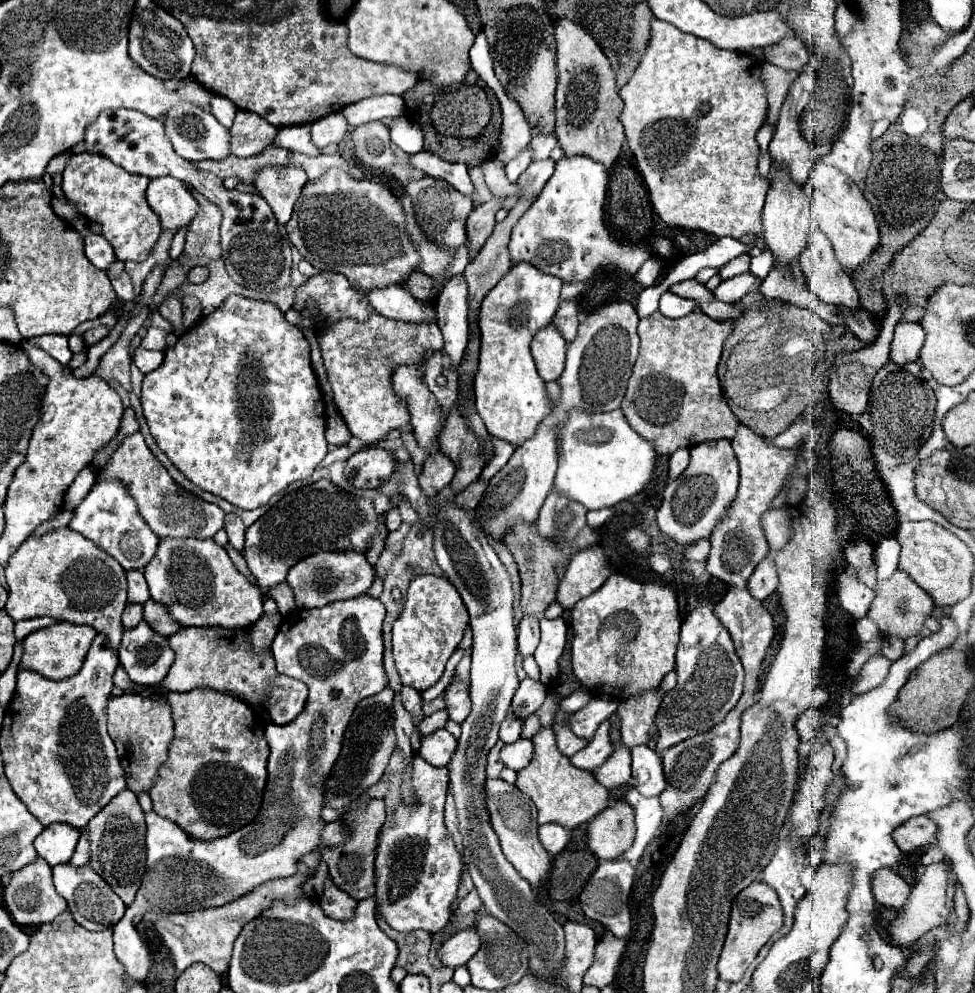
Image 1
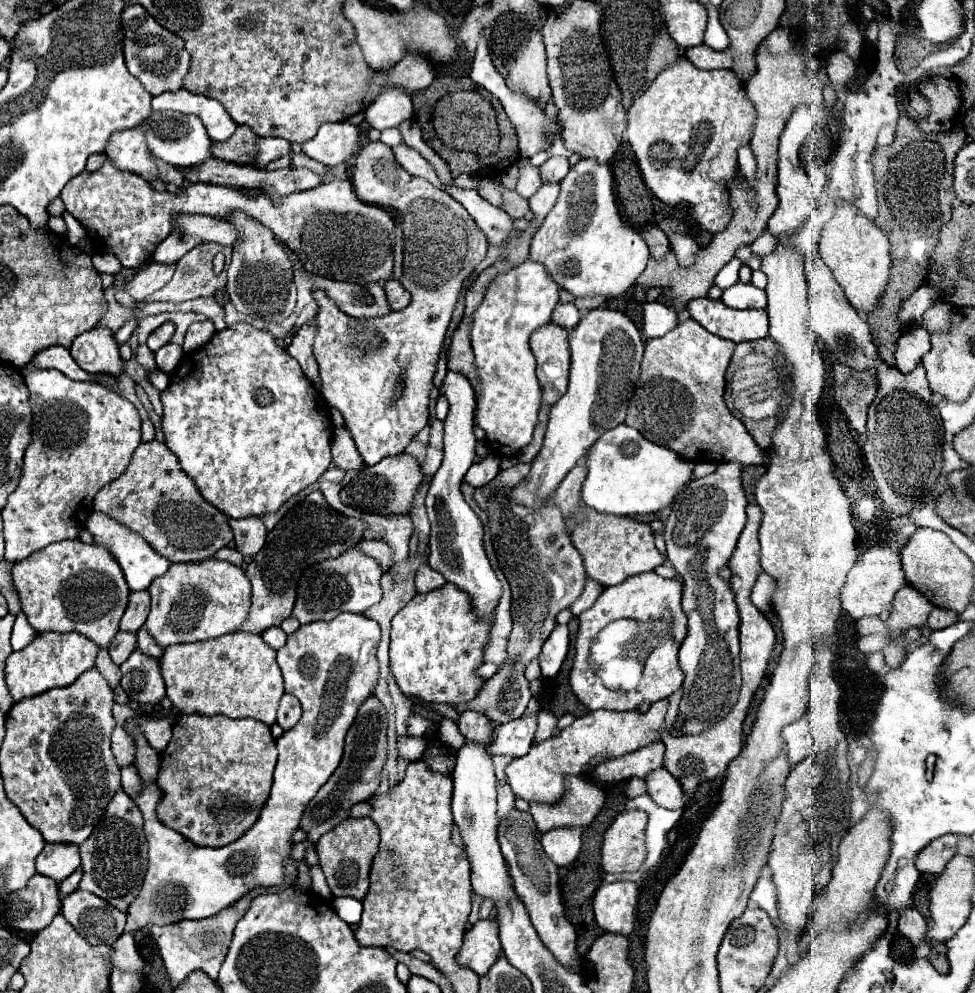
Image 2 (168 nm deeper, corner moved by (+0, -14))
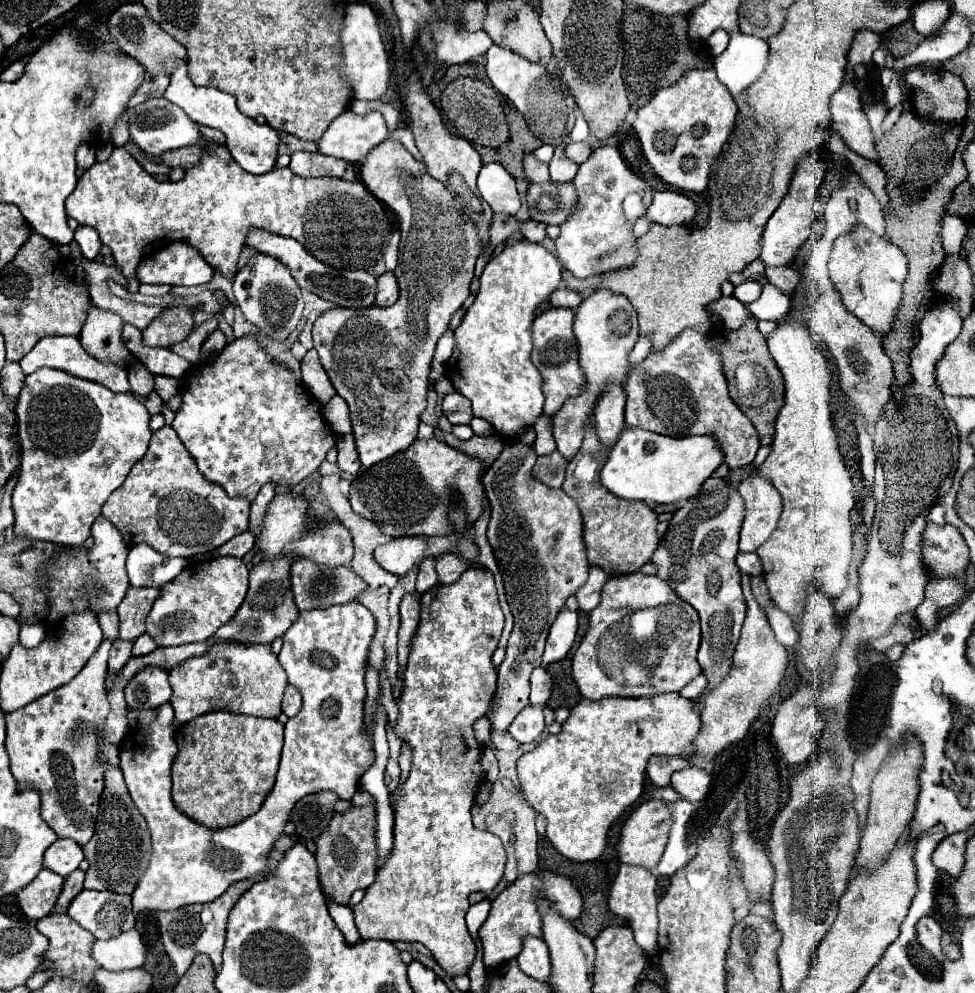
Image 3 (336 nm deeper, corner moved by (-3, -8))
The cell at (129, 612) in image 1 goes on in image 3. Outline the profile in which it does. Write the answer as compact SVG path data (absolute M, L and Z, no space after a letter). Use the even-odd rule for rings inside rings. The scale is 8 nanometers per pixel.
M115 640L111 646L111 654L109 654L109 668L121 670L125 662L131 658L131 648L133 648L133 642Z

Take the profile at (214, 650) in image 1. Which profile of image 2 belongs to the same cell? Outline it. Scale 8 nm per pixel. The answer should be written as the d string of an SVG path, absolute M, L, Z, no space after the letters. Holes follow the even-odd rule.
M234 632L214 640L174 644L164 650L160 668L166 694L178 714L224 714L228 718L254 718L268 726L276 722L284 682L276 662L276 650L272 650L262 636Z

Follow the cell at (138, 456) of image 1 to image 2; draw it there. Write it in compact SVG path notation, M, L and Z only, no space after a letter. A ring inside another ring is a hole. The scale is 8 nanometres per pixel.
M158 440L142 442L138 446L126 474L98 492L94 498L94 510L140 534L170 562L206 560L234 538L228 516L202 498L194 480L190 480L178 464L176 454Z

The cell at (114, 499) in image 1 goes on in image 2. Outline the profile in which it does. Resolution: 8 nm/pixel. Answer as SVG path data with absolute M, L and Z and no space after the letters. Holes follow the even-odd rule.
M92 512L90 514L90 518L86 520L86 530L94 536L94 542L108 546L108 550L114 554L114 558L122 566L122 572L126 576L126 582L128 582L130 590L148 590L152 580L162 576L170 568L170 564L172 564L170 560L158 556L150 548L150 544L146 544L146 540L134 536L130 532L130 528L122 528L122 524L114 524L114 520L110 520L108 516L102 516L100 512Z

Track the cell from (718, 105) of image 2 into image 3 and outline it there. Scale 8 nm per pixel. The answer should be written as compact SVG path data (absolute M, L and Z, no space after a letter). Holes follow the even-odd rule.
M689 70L637 110L633 130L639 136L645 158L663 182L685 192L703 194L711 166L735 126L735 118L737 106L729 90L717 80L715 70Z

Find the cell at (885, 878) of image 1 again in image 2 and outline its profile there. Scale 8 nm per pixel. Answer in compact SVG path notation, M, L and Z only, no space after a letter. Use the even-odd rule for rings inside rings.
M906 908L906 912L902 912L902 920L900 920L898 928L900 928L900 934L904 934L914 946L928 944L928 940L926 940L928 926L926 926L926 920L920 912Z

